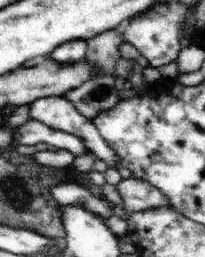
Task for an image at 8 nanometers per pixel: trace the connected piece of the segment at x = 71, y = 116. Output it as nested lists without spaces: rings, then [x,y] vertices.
[[[65,96],[42,97],[28,106],[31,118],[44,122],[50,128],[78,136],[97,158],[105,160],[108,168],[121,165],[116,153],[98,132],[94,121],[85,118]]]

